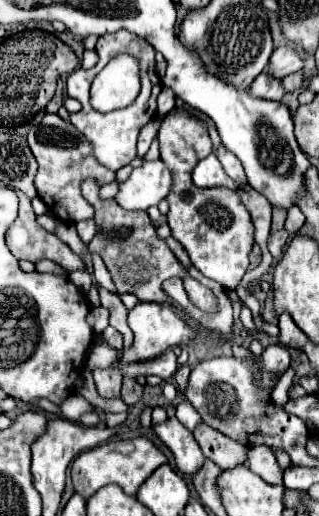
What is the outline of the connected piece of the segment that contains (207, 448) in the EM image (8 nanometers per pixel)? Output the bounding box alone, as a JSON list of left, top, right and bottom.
[194,424,246,470]

